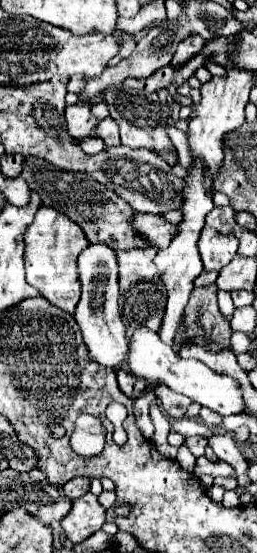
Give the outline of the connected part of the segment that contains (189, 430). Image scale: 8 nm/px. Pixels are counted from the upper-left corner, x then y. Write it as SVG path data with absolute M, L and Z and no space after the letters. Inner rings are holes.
M183 418L179 422L171 422L170 429L183 434L183 436L195 436L195 434L199 434L199 436L209 438L213 434L211 426L205 426L203 422L195 422L195 420L187 420L187 418Z

